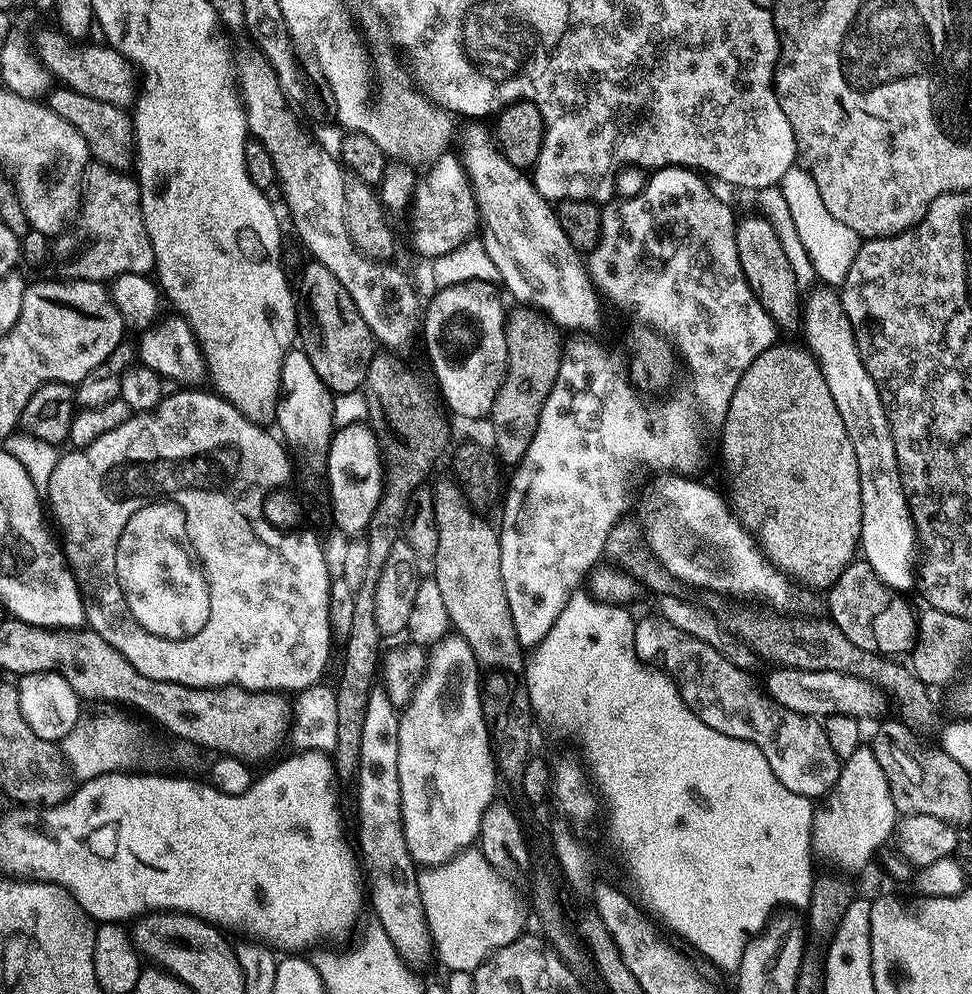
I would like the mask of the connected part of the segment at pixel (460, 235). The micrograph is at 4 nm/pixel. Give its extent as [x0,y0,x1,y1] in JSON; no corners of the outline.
[414,150,478,258]

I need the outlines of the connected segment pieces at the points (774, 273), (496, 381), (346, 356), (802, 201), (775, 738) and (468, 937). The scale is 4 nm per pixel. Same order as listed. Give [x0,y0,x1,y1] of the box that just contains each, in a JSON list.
[[735,212,802,329],[422,280,507,420],[300,260,378,392],[780,166,862,286],[632,618,842,798],[416,846,522,973]]

